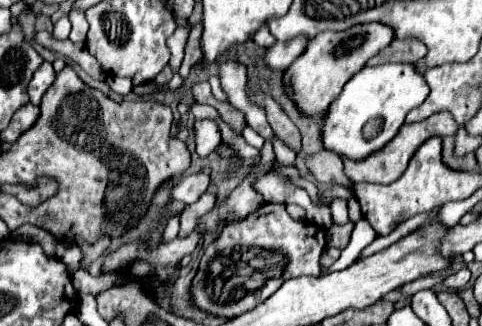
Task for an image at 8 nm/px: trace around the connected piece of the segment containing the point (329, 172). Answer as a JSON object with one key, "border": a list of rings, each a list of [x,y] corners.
{"border":[[[322,151],[322,155],[314,155],[308,159],[310,171],[314,173],[316,181],[320,183],[338,183],[352,189],[352,181],[344,173],[342,157],[330,151]]]}

